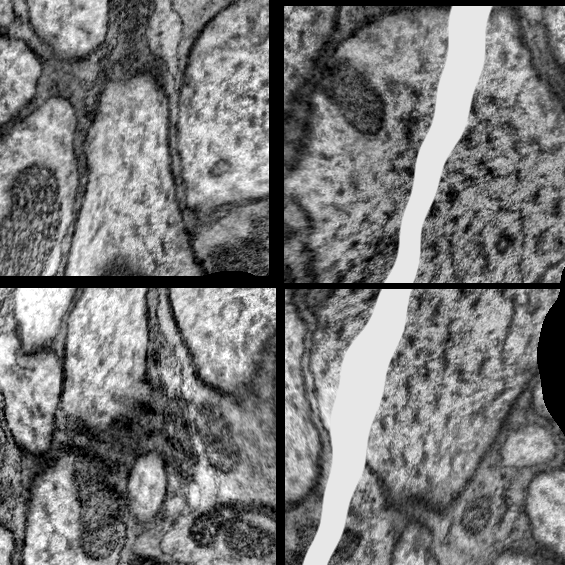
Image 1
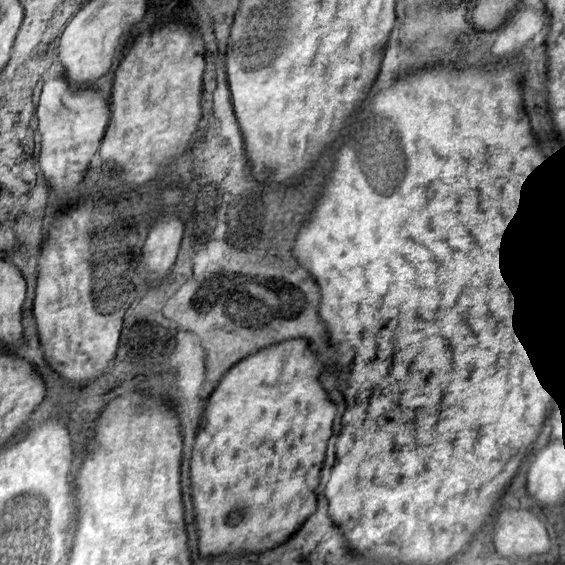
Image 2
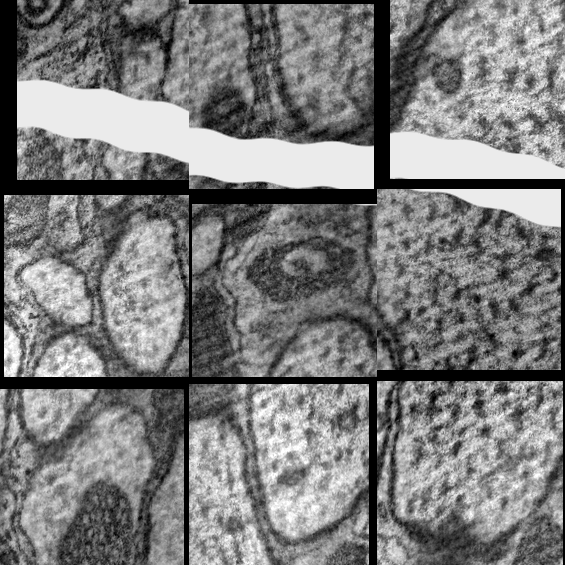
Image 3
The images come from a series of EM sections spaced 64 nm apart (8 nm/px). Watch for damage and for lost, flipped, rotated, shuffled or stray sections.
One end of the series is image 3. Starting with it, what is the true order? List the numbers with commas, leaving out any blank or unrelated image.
3, 1, 2

